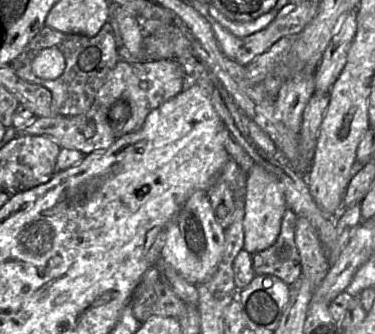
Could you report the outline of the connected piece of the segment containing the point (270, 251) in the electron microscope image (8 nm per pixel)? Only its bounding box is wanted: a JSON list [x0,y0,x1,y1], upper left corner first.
[251,208,302,286]

